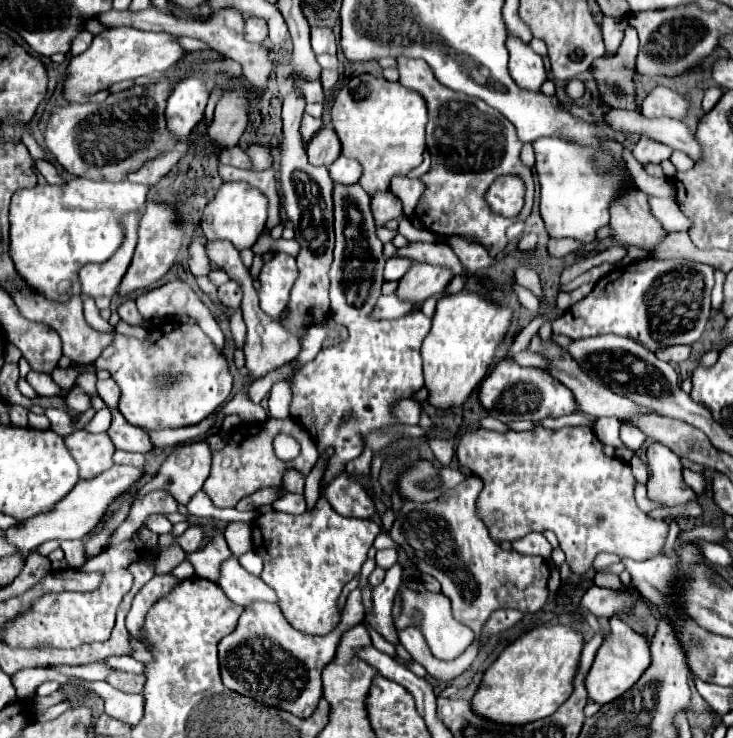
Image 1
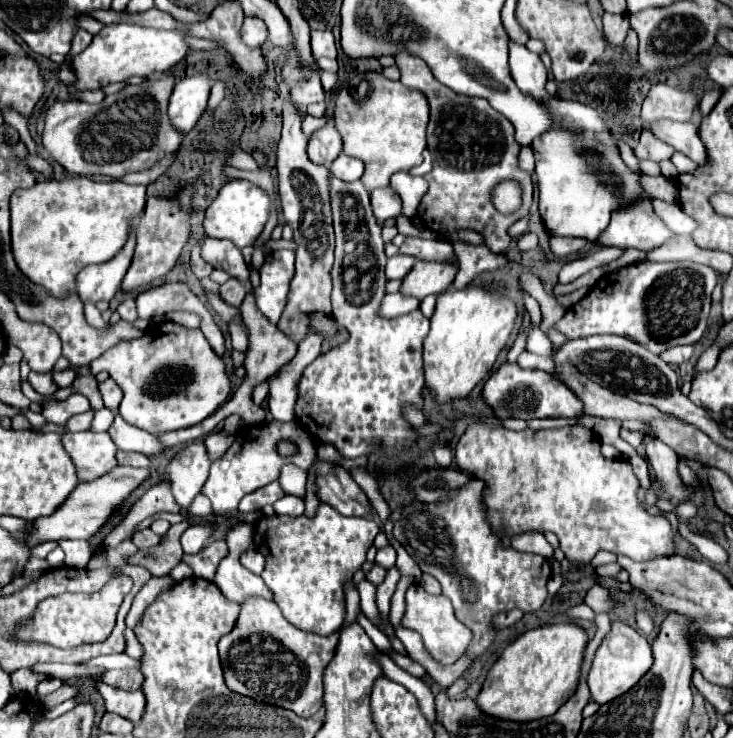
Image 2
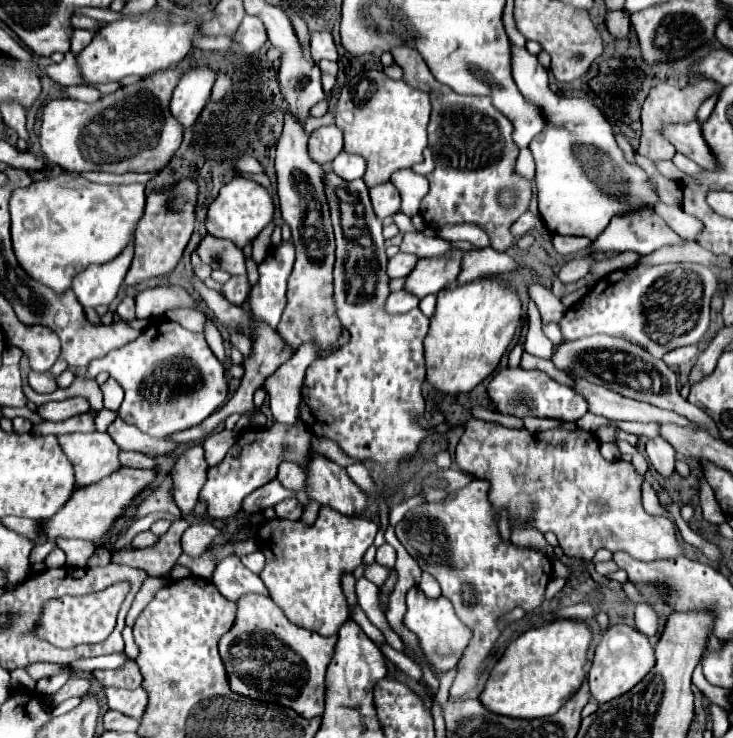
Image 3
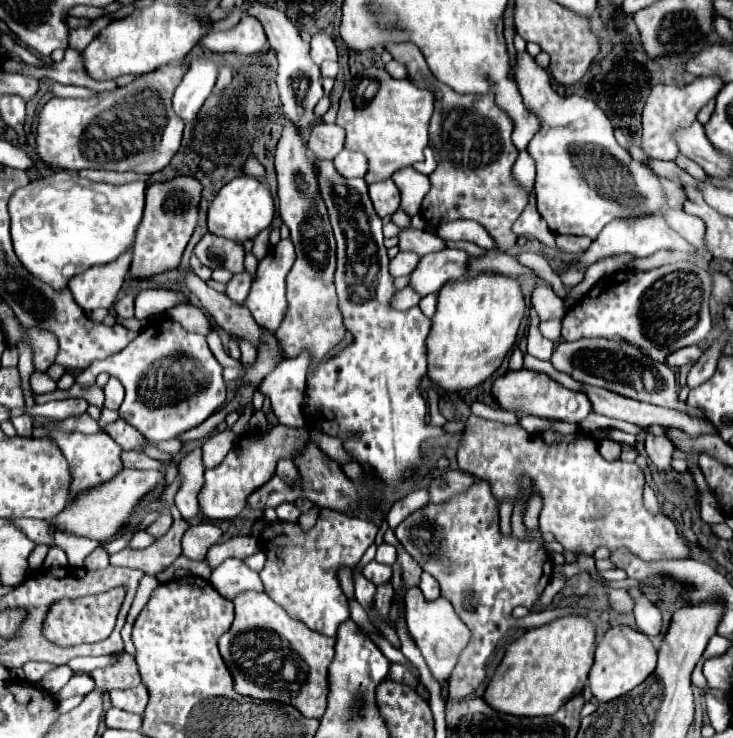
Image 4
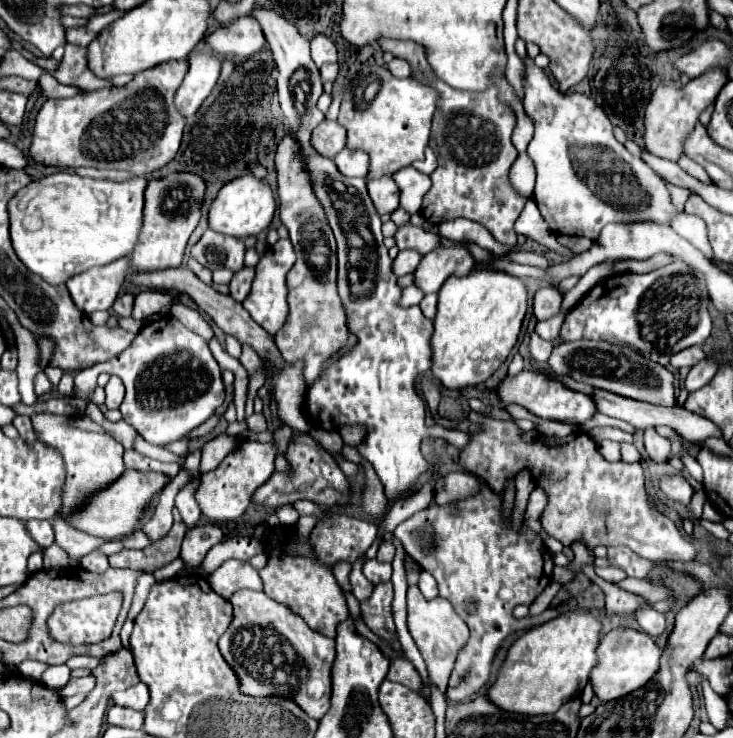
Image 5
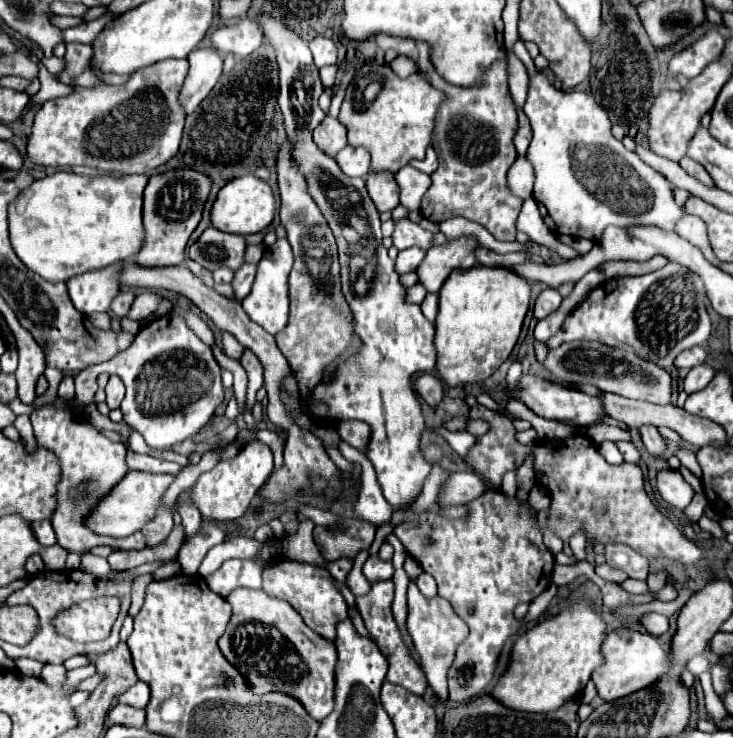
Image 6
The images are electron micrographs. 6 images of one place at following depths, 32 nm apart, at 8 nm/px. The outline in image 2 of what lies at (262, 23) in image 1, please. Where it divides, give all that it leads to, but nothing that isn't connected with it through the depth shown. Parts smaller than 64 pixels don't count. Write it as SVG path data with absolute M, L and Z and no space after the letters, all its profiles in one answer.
M246 16L244 24L242 24L242 30L240 30L240 36L242 36L242 40L248 48L260 48L268 38L266 24L260 18Z

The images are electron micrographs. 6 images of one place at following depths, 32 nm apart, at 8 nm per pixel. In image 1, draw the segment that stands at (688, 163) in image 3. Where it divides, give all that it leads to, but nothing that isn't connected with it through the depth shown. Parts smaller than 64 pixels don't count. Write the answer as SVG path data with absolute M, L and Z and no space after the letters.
M674 152L674 154L670 156L670 162L676 166L676 170L678 170L678 172L690 170L690 168L694 166L694 162L692 162L688 156L684 156L682 152Z

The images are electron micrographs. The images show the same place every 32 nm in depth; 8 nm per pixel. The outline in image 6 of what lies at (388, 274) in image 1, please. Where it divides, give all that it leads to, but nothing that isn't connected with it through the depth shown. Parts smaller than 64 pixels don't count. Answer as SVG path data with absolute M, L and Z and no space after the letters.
M412 246L408 250L402 250L396 258L396 270L398 274L406 274L406 272L412 272L420 266L420 262L424 260L426 256L426 250L418 248L418 246Z

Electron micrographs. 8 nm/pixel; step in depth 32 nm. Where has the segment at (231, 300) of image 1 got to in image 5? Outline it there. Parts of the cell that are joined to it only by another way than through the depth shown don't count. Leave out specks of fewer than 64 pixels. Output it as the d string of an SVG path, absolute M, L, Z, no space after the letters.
M244 266L240 272L234 274L234 278L230 282L230 296L236 302L242 302L250 294L250 286L252 286L252 280L254 280L254 272L256 272L256 268Z

